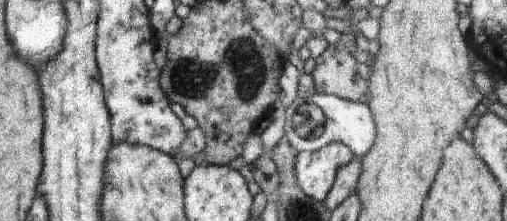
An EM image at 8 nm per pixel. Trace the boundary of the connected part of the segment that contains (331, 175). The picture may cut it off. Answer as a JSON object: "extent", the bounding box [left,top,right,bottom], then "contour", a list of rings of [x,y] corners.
{"extent":[295,143,355,202],"contour":[[[327,143],[315,152],[298,152],[295,161],[297,186],[308,197],[324,202],[340,169],[354,159],[355,154],[344,144]]]}

